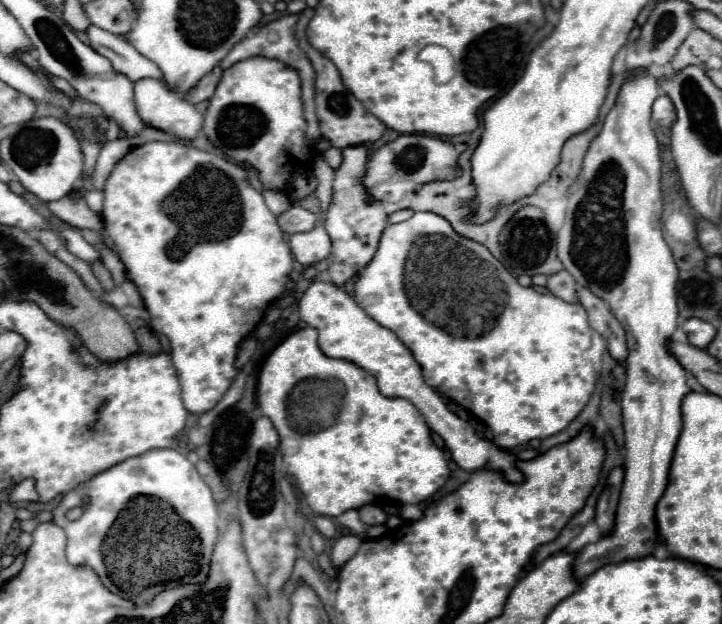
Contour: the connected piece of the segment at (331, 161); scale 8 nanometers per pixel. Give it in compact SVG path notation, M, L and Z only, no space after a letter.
M328 147L328 149L322 153L322 157L324 157L324 161L326 161L332 169L336 169L336 167L342 163L342 153L340 153L340 149L336 149L336 147Z

